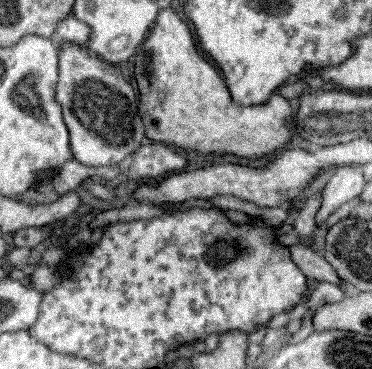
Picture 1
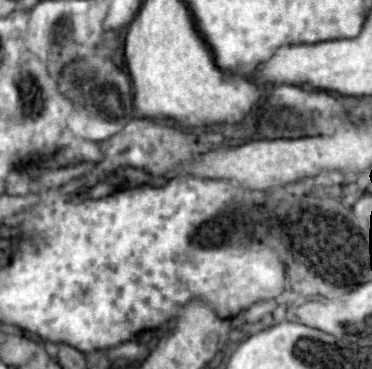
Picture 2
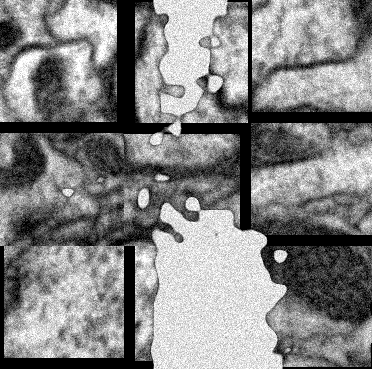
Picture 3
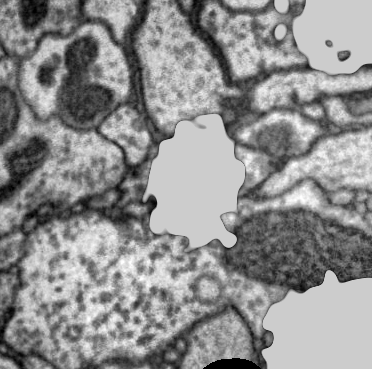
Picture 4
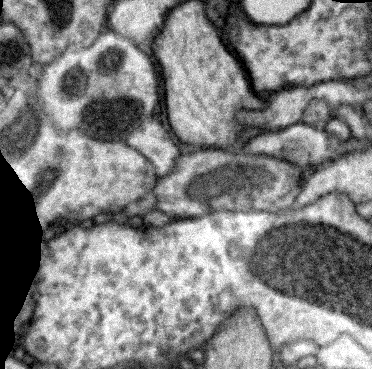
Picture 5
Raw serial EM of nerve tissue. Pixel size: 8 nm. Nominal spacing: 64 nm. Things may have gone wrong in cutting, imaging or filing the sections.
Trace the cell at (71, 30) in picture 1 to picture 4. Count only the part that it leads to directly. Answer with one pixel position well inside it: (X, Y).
(84, 77)

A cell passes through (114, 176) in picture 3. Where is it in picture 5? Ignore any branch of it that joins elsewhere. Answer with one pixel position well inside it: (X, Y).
(156, 143)

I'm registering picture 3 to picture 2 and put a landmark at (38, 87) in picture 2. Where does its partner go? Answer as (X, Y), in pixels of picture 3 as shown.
(34, 146)

